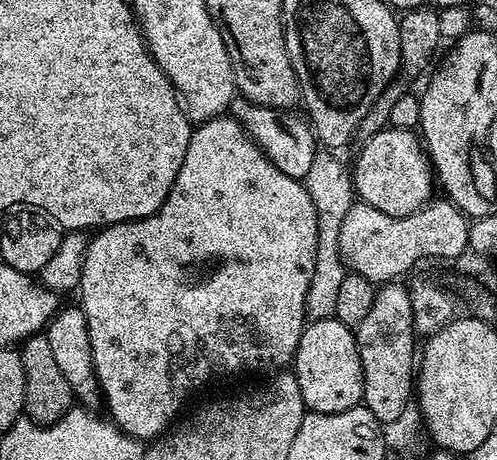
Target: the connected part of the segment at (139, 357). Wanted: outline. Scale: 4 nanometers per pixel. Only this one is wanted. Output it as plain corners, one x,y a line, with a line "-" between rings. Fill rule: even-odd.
221,116
218,118
211,118
205,122
199,123
193,129
190,136
190,144
186,148
186,160
182,160
182,168
178,168
178,177
174,180
174,184
170,188
170,196
166,196
166,200
162,204
162,208
158,208
158,212
154,212
148,218
139,218
133,226
130,222
119,222
113,226
105,226
97,229
95,233
91,235
88,247
86,248
86,256
84,257
84,263
82,264
82,280
78,287
78,305
83,310
86,316
86,324
88,325
88,331
90,332
90,352
94,356
94,372
96,378
100,381
100,392
102,395
103,405
108,405
107,417
115,424
123,434
128,434
132,438
137,440
155,440
165,433
181,417
180,409
188,402
188,397
191,396
195,390
203,388
207,382
212,382
215,378
224,378
227,374
252,374
255,370
272,370
271,372
280,372
285,369
284,366
293,361
296,356
296,349
300,343
300,337
304,331
306,325
306,292
310,292
310,276
314,276
314,256
316,255
316,249
318,248
318,216
314,212
314,200
310,200
310,194
306,192
303,181
299,178
291,178
286,176
286,172
278,172
278,168
274,168
274,164
267,156
260,150
260,146
252,138
252,135
244,129
244,125
241,124
238,119
231,116
-
132,254
136,257
136,262
140,265
140,270
144,275
140,278
140,283
135,286
132,283
-
208,266
216,266
209,274
204,274
208,270

